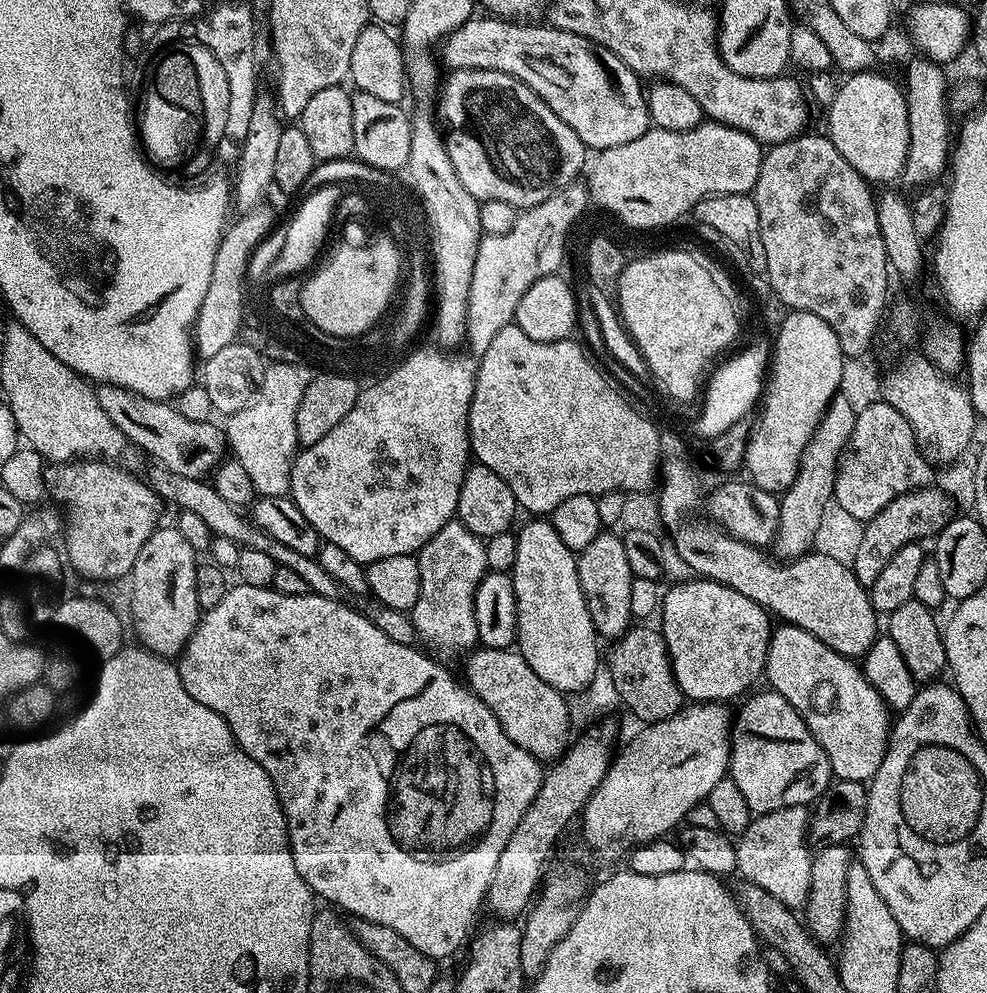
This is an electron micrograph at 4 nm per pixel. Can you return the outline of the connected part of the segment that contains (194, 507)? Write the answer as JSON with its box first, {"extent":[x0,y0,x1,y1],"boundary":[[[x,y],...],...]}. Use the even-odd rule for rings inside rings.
{"extent":[146,466,345,600],"boundary":[[[152,466],[148,476],[146,475],[146,483],[158,493],[161,501],[168,503],[169,500],[170,503],[177,504],[177,509],[193,511],[198,514],[198,517],[206,522],[206,526],[209,527],[213,536],[230,538],[230,542],[245,548],[262,550],[262,554],[270,554],[270,558],[274,558],[279,567],[296,571],[301,576],[302,582],[308,584],[308,592],[311,595],[330,598],[331,600],[340,600],[345,595],[343,586],[335,578],[331,577],[326,570],[322,570],[322,566],[316,556],[298,554],[298,550],[293,550],[290,546],[270,538],[270,534],[266,534],[258,525],[252,523],[245,513],[243,516],[240,513],[243,511],[237,505],[226,502],[226,498],[221,498],[218,495],[218,490],[214,490],[214,486],[207,479],[195,480],[194,478],[186,478],[165,468]]]}

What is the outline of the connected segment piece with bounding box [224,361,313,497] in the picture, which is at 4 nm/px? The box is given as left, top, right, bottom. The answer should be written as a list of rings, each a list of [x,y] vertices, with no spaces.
[[[269,363],[264,370],[258,392],[249,405],[227,417],[224,433],[233,457],[249,471],[250,480],[259,497],[287,495],[289,478],[300,443],[297,438],[297,414],[302,394],[312,381],[305,363]]]

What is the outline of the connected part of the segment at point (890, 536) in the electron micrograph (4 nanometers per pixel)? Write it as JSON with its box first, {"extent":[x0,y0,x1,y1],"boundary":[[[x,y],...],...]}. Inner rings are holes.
{"extent":[850,486,954,589],"boundary":[[[939,486],[917,488],[915,492],[907,492],[894,498],[890,506],[883,508],[873,520],[864,524],[858,552],[850,563],[852,573],[856,575],[863,588],[871,589],[882,566],[886,566],[886,562],[890,562],[890,558],[894,558],[894,554],[898,554],[902,546],[927,541],[927,536],[939,536],[940,531],[953,519],[954,500]]]}

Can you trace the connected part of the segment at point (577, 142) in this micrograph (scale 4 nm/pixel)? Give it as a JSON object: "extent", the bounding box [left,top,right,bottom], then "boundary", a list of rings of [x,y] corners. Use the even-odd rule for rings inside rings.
{"extent":[439,68,584,210],"boundary":[[[457,68],[447,73],[439,100],[450,162],[476,200],[510,202],[518,210],[532,208],[579,177],[584,143],[518,78],[498,70]]]}

